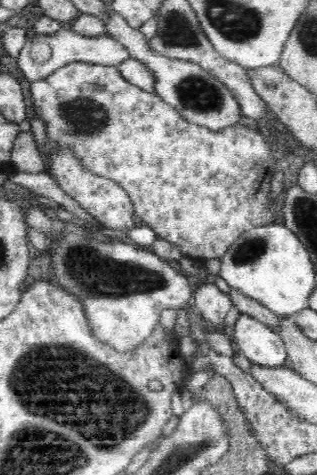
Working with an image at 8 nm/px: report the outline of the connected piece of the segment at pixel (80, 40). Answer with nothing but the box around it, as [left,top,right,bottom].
[16,28,132,82]

